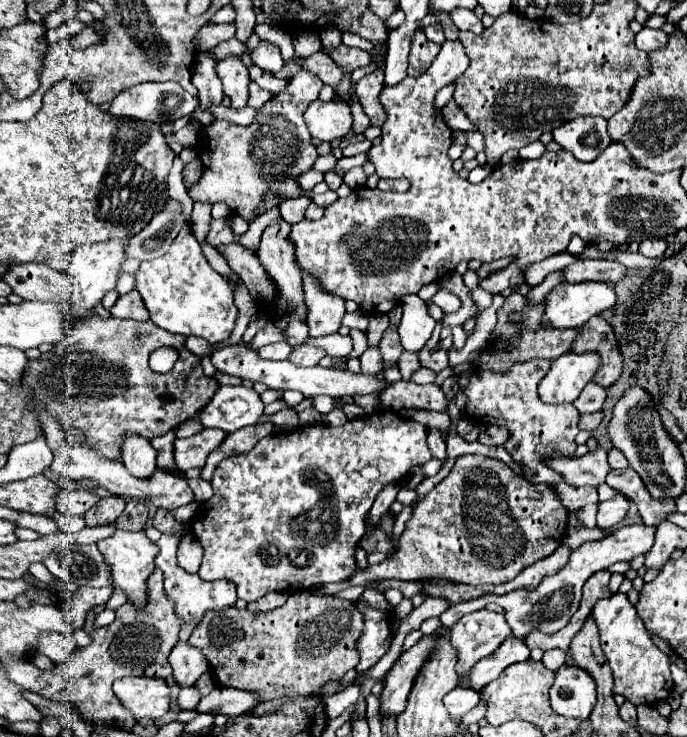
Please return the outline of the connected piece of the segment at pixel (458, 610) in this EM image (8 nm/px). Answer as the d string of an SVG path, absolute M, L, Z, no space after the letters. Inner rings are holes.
M631 524L631 526L623 526L617 532L613 532L611 536L605 536L603 540L597 542L587 542L583 546L579 546L577 550L571 552L571 558L567 562L567 566L563 570L559 570L557 574L545 578L535 590L527 592L527 590L515 590L509 592L505 596L483 596L479 600L471 600L471 602L461 602L455 604L451 608L447 608L445 612L439 614L439 620L443 626L453 626L465 612L473 612L483 608L489 602L499 604L505 610L505 618L513 630L515 636L525 636L529 632L545 632L545 634L555 634L557 630L561 630L569 618L577 612L579 608L579 600L581 600L581 588L585 584L585 580L589 576L593 576L599 570L609 568L615 562L627 562L639 554L645 554L651 546L653 546L653 538L655 538L655 526L647 526L647 524Z

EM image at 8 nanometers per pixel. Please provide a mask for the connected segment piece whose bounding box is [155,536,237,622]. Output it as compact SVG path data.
M161 536L157 540L159 554L157 554L155 566L163 570L163 576L165 576L165 592L167 592L169 598L175 600L175 604L177 604L177 616L183 618L183 622L187 622L191 618L197 620L197 622L201 622L201 618L203 618L203 614L207 610L221 610L223 606L233 606L237 602L237 592L235 592L233 582L229 582L229 580L205 582L197 574L189 574L189 572L181 570L177 566L177 562L175 562L175 552L177 552L179 538L181 536Z

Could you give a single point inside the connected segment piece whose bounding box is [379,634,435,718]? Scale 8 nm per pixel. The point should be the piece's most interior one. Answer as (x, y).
(397, 684)

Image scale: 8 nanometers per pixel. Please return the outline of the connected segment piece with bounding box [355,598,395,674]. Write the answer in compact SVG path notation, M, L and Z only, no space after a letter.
M361 598L355 604L365 618L365 630L363 630L361 638L357 640L357 650L359 650L361 660L355 666L355 670L359 674L363 674L369 668L373 668L383 658L383 654L389 650L389 644L393 638L395 614L385 614L377 608L371 608Z

